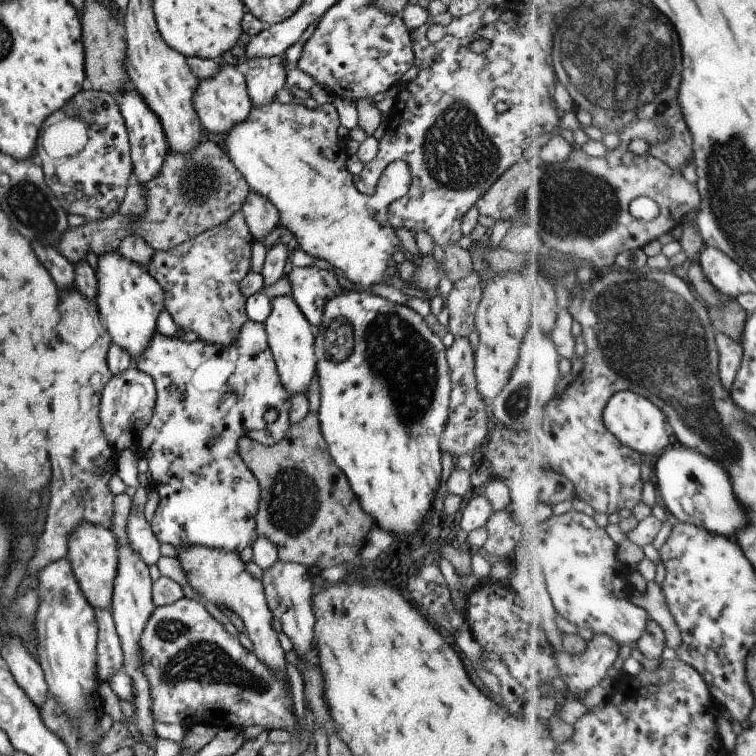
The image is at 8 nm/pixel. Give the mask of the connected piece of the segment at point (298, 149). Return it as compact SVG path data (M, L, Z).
M272 101L264 106L252 106L247 120L233 126L223 138L224 149L232 164L245 176L251 190L266 196L266 200L274 204L280 215L280 225L290 229L295 236L295 247L310 256L330 262L333 268L342 270L352 284L370 289L370 286L384 284L388 275L393 274L392 254L403 250L400 238L388 221L388 207L396 198L408 192L410 168L402 160L390 163L384 169L375 192L362 194L346 167L350 155L336 133L340 125L339 114L333 103L310 109L299 101L292 104Z

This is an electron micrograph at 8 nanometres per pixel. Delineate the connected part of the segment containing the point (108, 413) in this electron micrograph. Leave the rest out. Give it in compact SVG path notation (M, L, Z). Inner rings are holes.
M134 365L120 374L113 374L108 380L100 397L99 419L106 440L110 441L117 452L138 444L141 433L152 418L156 398L153 378Z

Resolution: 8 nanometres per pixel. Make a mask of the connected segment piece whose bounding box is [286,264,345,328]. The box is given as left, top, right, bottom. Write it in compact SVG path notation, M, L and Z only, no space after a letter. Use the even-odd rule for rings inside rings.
M315 264L293 267L286 277L298 308L314 328L322 324L326 302L345 290L340 286L334 270L321 269Z

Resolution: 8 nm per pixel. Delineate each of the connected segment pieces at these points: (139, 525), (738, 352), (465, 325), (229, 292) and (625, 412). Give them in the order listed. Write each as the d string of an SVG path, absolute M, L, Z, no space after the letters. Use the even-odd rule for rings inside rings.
M131 510L126 530L128 530L128 544L130 544L130 548L136 554L140 554L140 558L148 566L156 564L157 559L161 556L159 544L151 524L146 520L144 514Z
M723 331L718 332L717 340L721 352L722 382L726 384L726 388L733 390L745 358L744 344L734 340L732 336L728 336Z
M476 271L453 283L446 302L450 316L448 331L455 338L468 338L475 331L475 312L481 299L481 290L480 274Z
M240 210L232 214L228 222L201 232L176 248L154 252L146 270L158 281L158 284L162 285L165 310L170 313L177 328L182 328L184 333L194 332L202 342L220 344L220 346L230 346L238 338L238 332L248 320L247 298L240 292L240 284L241 280L252 271L252 245L255 241Z
M622 391L614 396L610 400L609 407L606 408L605 420L610 430L621 441L633 449L643 452L646 456L649 456L649 454L652 456L662 454L672 442L672 438L668 434L669 416L666 416L666 413L653 399L649 399L634 391Z

